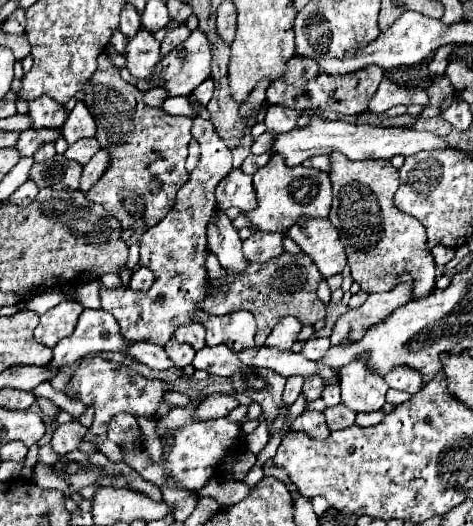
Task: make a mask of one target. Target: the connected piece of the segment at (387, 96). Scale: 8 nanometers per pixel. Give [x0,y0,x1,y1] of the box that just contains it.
[369,77,427,113]

